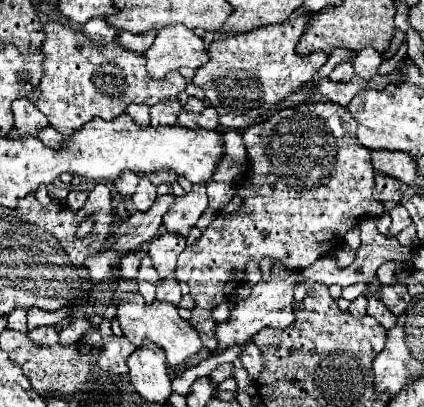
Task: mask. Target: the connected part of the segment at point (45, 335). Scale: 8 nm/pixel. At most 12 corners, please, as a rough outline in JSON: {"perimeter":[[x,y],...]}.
{"perimeter":[[39,326],[29,332],[41,346],[59,342],[53,326]]}

